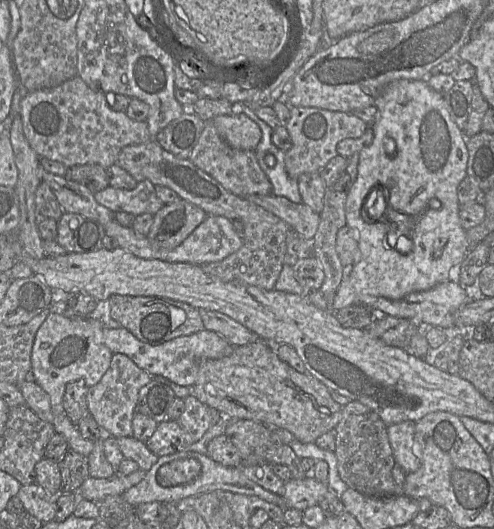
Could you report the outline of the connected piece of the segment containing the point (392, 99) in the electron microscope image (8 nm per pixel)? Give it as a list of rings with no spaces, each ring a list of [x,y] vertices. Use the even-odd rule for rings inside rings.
[[[400,79],[389,83],[378,96],[375,102],[378,109],[378,120],[373,126],[370,126],[374,132],[374,138],[370,146],[363,148],[359,154],[358,175],[356,181],[353,183],[351,189],[347,193],[345,204],[346,225],[354,228],[359,234],[359,248],[361,251],[361,259],[353,267],[344,267],[344,278],[338,288],[334,298],[334,311],[337,312],[347,306],[359,305],[371,308],[378,298],[386,298],[389,300],[400,300],[412,292],[425,291],[433,288],[439,283],[449,280],[450,269],[454,266],[460,265],[470,251],[469,242],[467,238],[467,230],[465,230],[460,223],[459,209],[460,204],[458,200],[457,188],[460,182],[467,176],[467,163],[468,163],[468,149],[467,138],[464,136],[463,131],[451,119],[450,113],[446,107],[444,96],[433,90],[427,83],[426,79],[422,80],[409,80]],[[387,139],[392,139],[395,142],[395,153],[387,152]],[[370,196],[371,201],[373,198],[381,197],[381,205],[376,203],[370,208],[371,214],[368,215],[368,208],[364,209],[364,204]],[[432,199],[438,199],[441,206],[438,209],[430,208],[429,202]],[[385,205],[390,206],[390,217],[385,219]],[[404,236],[410,238],[412,241],[412,249],[408,253],[401,253],[396,249],[397,244],[401,247],[406,245]]]

